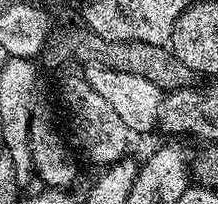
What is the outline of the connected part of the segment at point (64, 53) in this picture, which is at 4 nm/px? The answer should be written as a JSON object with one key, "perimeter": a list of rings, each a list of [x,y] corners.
{"perimeter":[[[83,24],[72,26],[60,39],[53,41],[50,48],[45,49],[42,62],[48,66],[56,66],[63,58],[73,58],[76,62],[99,66],[105,70],[114,72],[127,72],[130,76],[142,76],[150,80],[158,89],[171,92],[181,90],[193,85],[194,75],[178,56],[172,54],[168,46],[155,46],[154,44],[142,44],[141,42],[115,42],[98,36],[93,30]]]}

